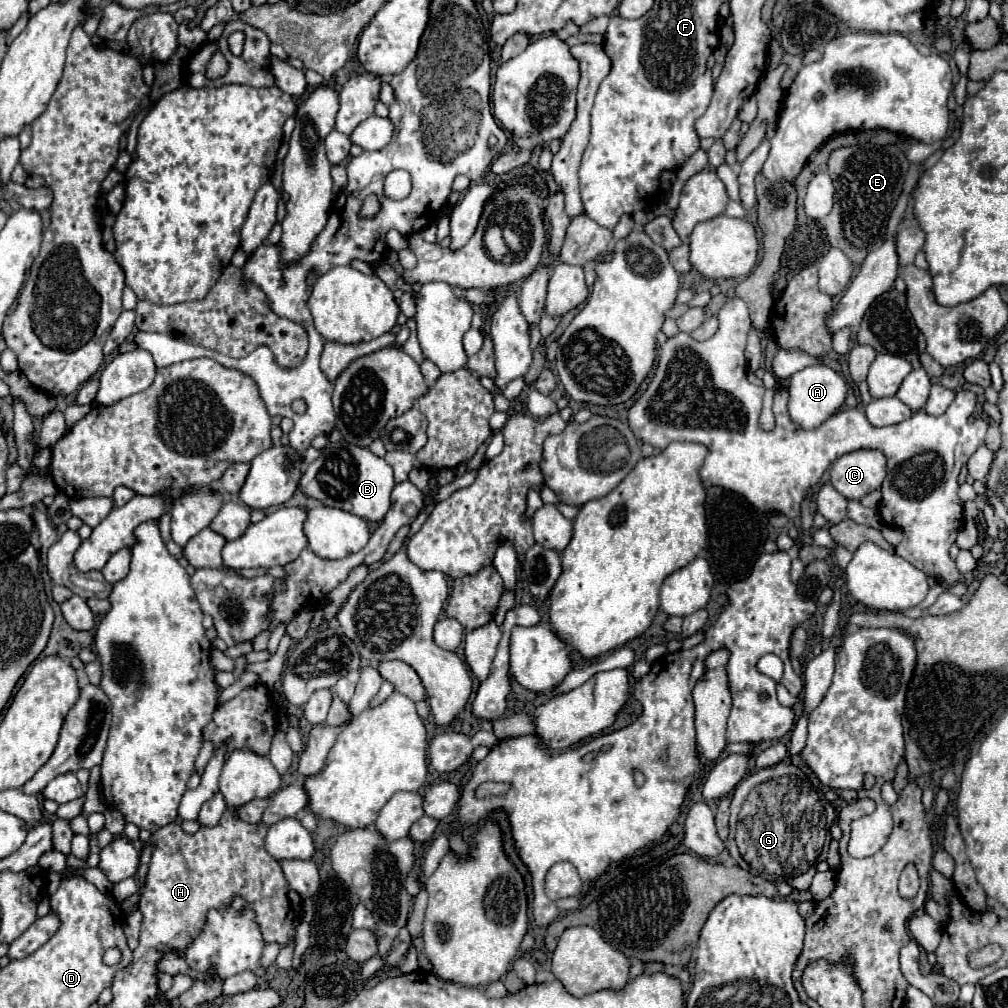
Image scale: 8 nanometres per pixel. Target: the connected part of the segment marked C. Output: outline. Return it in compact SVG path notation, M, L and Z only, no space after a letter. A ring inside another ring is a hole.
M856 450L840 456L830 468L830 484L846 498L860 500L880 488L886 458L878 450Z

